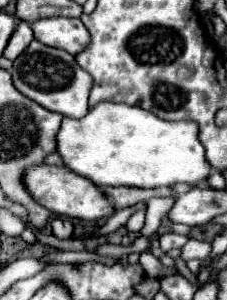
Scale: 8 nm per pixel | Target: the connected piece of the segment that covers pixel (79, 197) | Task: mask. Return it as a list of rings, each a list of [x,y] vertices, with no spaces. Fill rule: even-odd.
[[[51,165],[29,167],[29,171],[25,171],[25,185],[27,185],[29,193],[37,199],[37,203],[41,203],[43,207],[47,207],[49,211],[53,211],[55,215],[61,215],[61,217],[97,221],[103,217],[111,217],[115,213],[113,203],[107,199],[105,191],[101,191],[101,187],[97,187],[89,179],[73,173],[67,167],[63,167],[63,169],[51,167]]]

